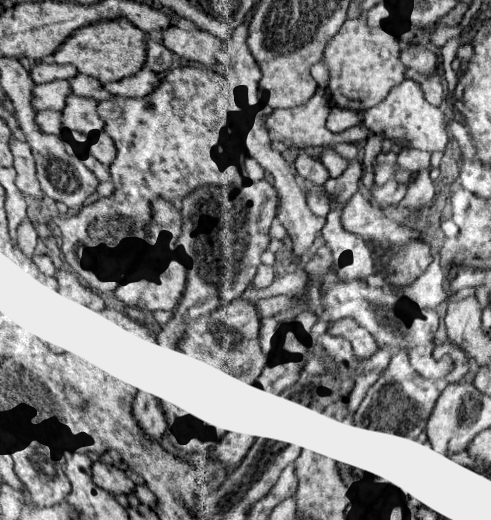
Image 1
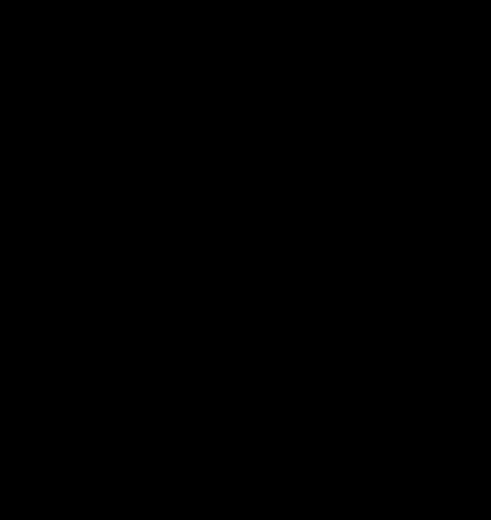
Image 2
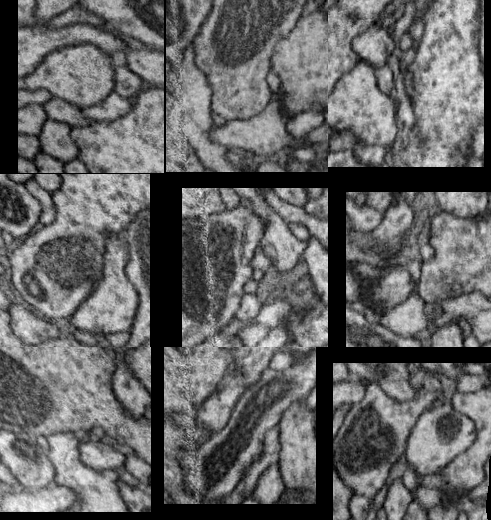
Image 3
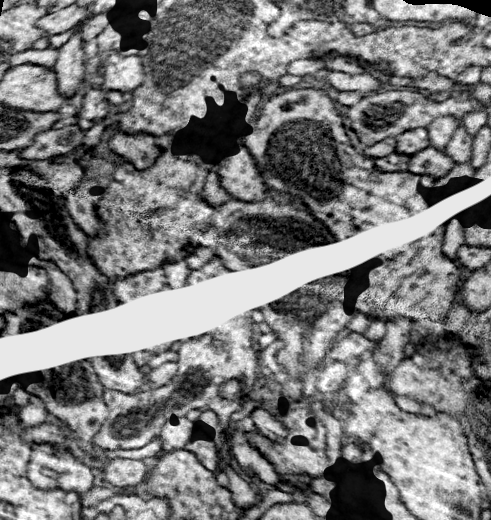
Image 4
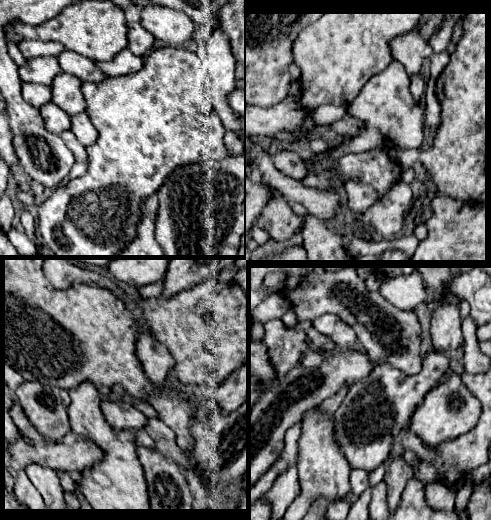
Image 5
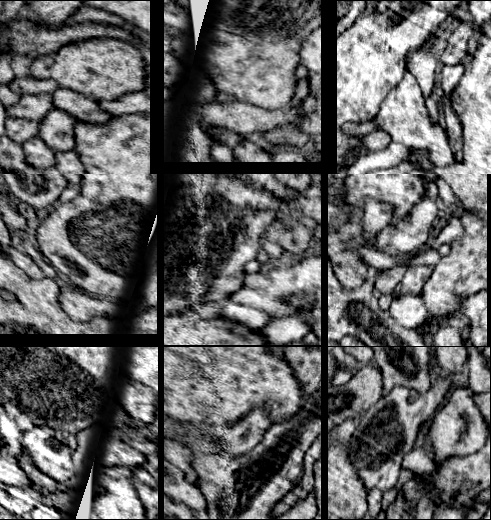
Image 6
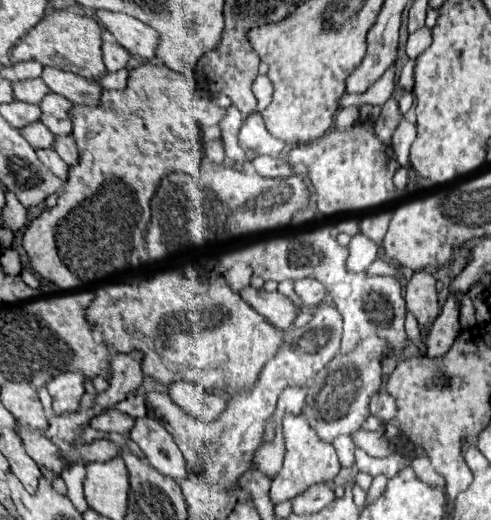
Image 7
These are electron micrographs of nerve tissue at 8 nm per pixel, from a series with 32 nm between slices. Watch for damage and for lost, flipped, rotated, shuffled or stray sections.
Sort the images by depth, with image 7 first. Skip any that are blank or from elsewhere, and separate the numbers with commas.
7, 4, 6, 5, 3, 1

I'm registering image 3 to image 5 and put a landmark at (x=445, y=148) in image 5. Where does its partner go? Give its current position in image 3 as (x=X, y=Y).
(x=417, y=142)

